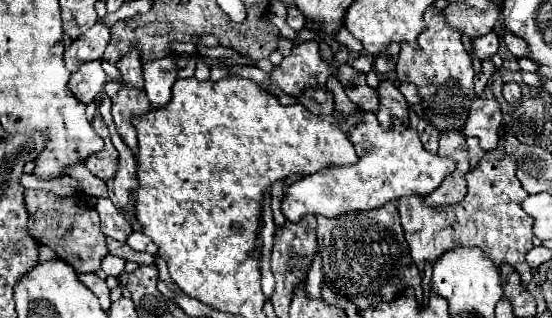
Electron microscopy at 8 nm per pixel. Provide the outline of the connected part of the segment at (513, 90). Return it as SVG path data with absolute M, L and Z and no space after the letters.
M505 83L503 85L503 97L507 103L521 101L521 87L517 83Z

